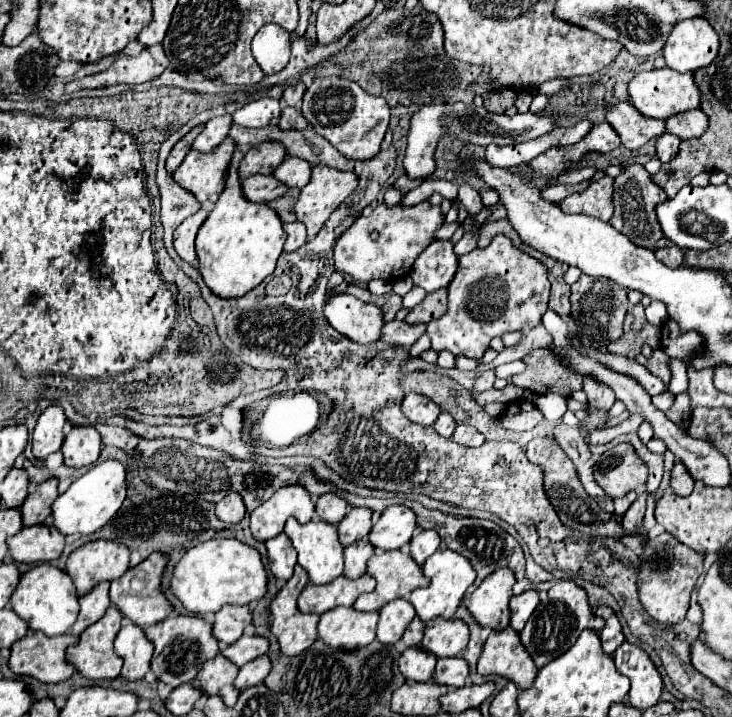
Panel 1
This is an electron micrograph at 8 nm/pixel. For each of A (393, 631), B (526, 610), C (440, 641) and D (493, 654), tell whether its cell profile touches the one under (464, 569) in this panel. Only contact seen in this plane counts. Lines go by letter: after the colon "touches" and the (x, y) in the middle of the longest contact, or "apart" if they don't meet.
A: touches (412, 607)
B: apart
C: touches (440, 617)
D: apart

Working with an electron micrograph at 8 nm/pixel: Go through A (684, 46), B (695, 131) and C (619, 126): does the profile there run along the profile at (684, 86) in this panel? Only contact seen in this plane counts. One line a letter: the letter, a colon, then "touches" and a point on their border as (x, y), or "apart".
A: touches (678, 71)
B: touches (681, 113)
C: touches (642, 113)

